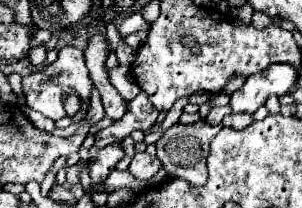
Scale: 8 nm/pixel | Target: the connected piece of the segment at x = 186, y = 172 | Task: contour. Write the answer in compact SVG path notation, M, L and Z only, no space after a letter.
M196 121L194 125L184 125L184 123L174 123L164 131L164 135L158 139L156 149L158 149L158 159L166 167L170 177L178 177L188 181L190 185L204 185L208 181L206 175L206 155L210 149L210 141L214 135L222 129L222 125L208 125L204 121Z

